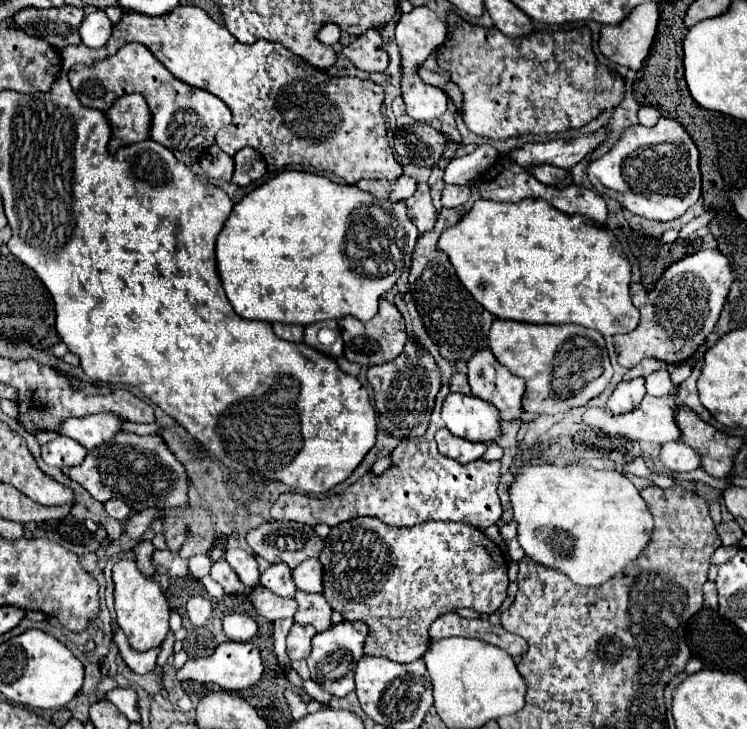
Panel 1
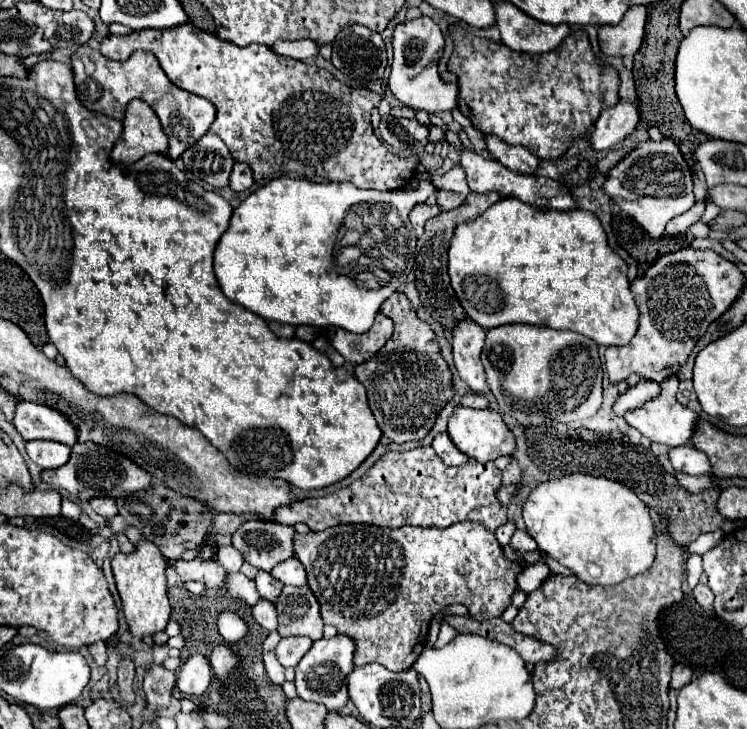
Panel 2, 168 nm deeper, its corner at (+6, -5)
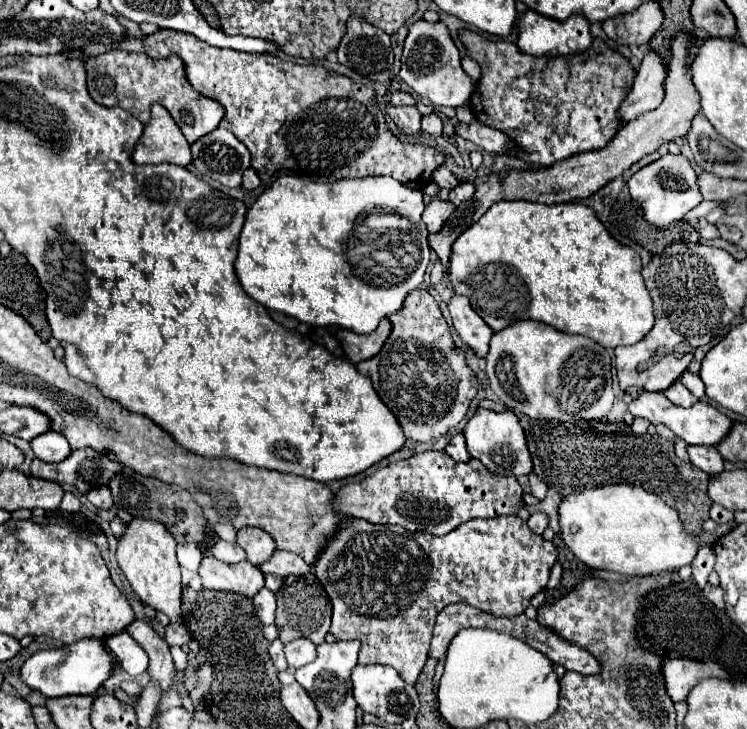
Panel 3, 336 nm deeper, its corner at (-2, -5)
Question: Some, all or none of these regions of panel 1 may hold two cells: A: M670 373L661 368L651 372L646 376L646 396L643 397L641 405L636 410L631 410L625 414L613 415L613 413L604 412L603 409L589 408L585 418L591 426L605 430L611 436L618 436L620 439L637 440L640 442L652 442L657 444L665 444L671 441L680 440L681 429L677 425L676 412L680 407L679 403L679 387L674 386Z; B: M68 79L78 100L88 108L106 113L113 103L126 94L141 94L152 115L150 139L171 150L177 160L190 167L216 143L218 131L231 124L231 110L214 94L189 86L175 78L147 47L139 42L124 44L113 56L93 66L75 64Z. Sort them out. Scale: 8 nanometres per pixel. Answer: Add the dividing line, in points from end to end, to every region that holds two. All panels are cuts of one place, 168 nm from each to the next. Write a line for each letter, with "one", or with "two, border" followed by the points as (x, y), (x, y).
A: two, border (674, 386), (664, 396), (646, 394)
B: one

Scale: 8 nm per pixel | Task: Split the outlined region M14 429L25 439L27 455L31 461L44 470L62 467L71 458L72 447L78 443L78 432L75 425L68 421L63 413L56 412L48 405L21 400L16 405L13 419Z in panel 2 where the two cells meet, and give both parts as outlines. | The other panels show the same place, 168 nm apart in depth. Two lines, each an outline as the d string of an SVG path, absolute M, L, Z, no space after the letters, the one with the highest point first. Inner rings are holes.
M21 400L16 405L13 424L26 442L46 440L64 443L68 447L78 443L75 425L63 413L48 408L48 405Z
M46 440L29 441L26 448L31 461L44 470L62 467L71 458L72 453L72 447Z

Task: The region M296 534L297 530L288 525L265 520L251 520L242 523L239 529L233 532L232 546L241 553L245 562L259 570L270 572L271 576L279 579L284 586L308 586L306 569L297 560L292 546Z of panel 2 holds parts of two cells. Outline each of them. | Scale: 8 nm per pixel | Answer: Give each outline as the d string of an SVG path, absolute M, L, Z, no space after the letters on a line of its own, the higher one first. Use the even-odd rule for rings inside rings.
M251 520L233 532L232 546L249 565L270 572L282 561L296 557L292 546L296 534L297 530L288 525Z
M297 556L282 561L279 565L274 567L270 573L271 576L279 579L281 583L284 583L284 586L308 586L306 569L304 569L302 563L297 560Z

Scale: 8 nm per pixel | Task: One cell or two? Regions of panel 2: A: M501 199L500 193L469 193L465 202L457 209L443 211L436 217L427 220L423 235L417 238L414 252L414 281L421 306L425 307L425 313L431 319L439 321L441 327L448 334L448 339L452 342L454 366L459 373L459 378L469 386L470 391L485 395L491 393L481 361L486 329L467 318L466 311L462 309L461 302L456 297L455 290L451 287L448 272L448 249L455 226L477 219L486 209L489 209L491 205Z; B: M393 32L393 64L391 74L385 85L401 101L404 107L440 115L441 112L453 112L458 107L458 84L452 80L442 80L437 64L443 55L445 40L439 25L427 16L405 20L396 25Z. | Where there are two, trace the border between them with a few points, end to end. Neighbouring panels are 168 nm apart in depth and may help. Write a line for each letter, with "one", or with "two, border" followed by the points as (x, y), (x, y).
A: two, border (467, 319), (461, 320), (453, 328), (451, 340)
B: one

